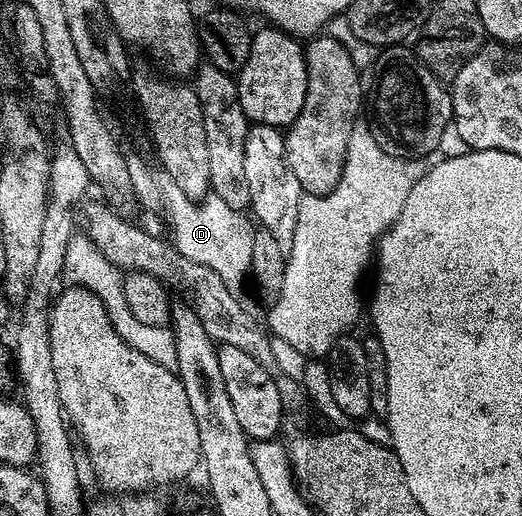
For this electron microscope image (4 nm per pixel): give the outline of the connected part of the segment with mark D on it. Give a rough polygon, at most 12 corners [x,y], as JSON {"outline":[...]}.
{"outline":[[168,185],[163,206],[180,259],[242,291],[254,229],[212,192]]}

